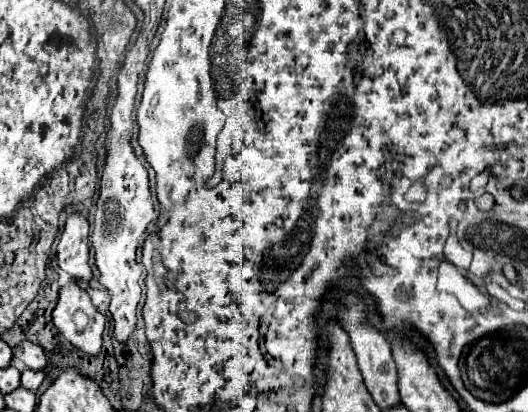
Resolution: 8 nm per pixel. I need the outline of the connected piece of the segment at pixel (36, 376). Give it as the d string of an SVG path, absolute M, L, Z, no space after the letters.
M24 370L22 372L22 386L32 390L32 392L38 390L42 380L44 380L44 372L34 372L34 370Z

